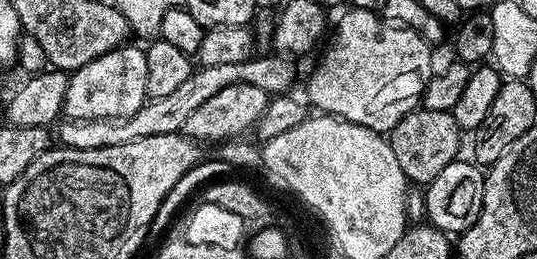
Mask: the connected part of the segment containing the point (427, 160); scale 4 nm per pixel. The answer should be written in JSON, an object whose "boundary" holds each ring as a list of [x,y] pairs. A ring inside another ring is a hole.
{"boundary":[[[418,107],[403,119],[389,132],[389,140],[393,156],[396,157],[401,171],[407,176],[408,182],[416,186],[425,187],[441,170],[449,167],[459,156],[459,144],[464,134],[459,128],[457,119],[453,114],[445,111],[429,111]]]}

